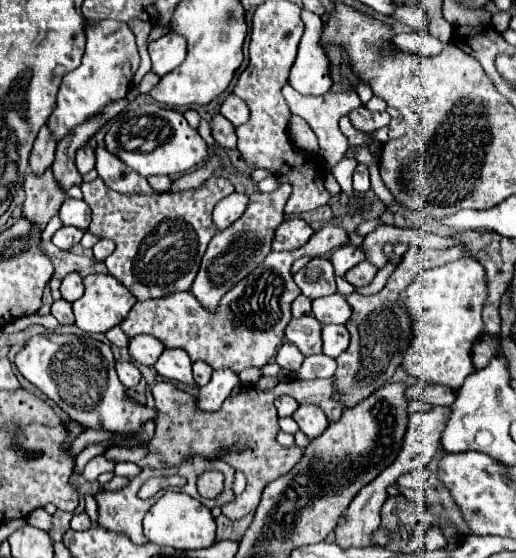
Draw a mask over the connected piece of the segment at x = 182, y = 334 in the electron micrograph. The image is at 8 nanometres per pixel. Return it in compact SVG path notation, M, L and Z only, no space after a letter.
M326 225L320 231L316 231L310 241L296 249L296 251L270 251L266 255L266 259L260 263L260 267L256 267L256 271L252 271L252 275L248 275L244 281L240 281L238 285L234 285L224 297L222 297L222 305L218 307L216 315L210 315L198 301L194 295L186 293L174 293L170 297L162 297L162 299L150 299L150 301L138 301L132 311L128 313L128 317L120 323L122 331L128 337L136 337L142 333L148 333L156 339L160 339L168 349L184 349L188 353L188 357L192 361L206 361L212 369L222 369L228 367L234 373L240 373L244 367L264 367L274 355L276 349L284 337L284 329L288 325L288 321L292 319L292 301L290 301L290 267L296 259L308 255L308 257L328 257L332 251L350 245L348 233L336 225Z

